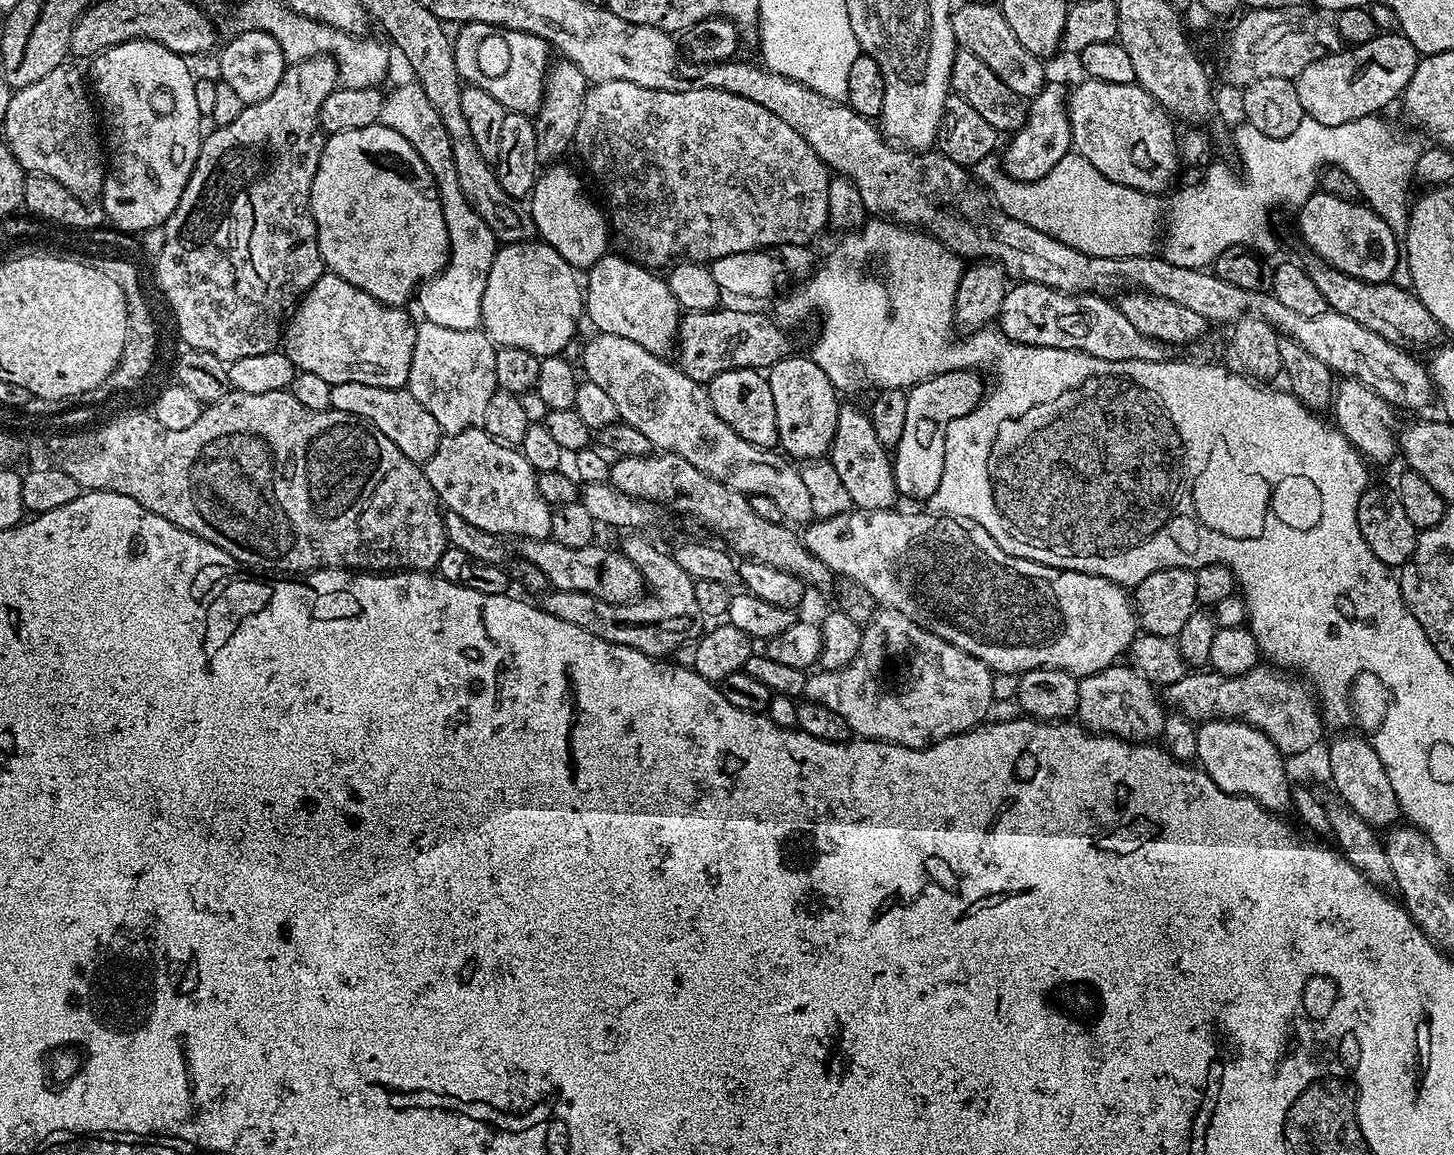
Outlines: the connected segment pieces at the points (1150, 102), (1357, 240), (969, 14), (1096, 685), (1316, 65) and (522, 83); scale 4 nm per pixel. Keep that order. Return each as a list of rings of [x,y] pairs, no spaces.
[[[1087,78],[1081,81],[1076,89],[1073,87],[1068,93],[1068,117],[1075,155],[1084,156],[1086,162],[1110,178],[1110,182],[1139,192],[1163,193],[1163,188],[1171,186],[1176,176],[1176,167],[1180,164],[1180,156],[1176,153],[1178,136],[1176,140],[1176,128],[1172,125],[1174,120],[1168,109],[1137,83],[1119,84]]]
[[[1317,190],[1298,210],[1300,230],[1311,251],[1327,264],[1333,264],[1347,276],[1371,284],[1391,281],[1394,266],[1402,258],[1401,241],[1392,228],[1373,208],[1363,202],[1334,198],[1334,194]]]
[[[964,4],[952,14],[952,29],[957,45],[961,49],[972,51],[1002,80],[1011,90],[1023,98],[1037,96],[1046,83],[1044,77],[1045,61],[1041,57],[1030,54],[1018,38],[1014,38],[1014,30],[1010,30],[1010,22],[1000,13],[999,7],[992,4]]]
[[[1117,662],[1106,670],[1080,680],[1078,706],[1074,716],[1089,732],[1117,736],[1119,740],[1156,742],[1163,737],[1166,708],[1158,699],[1153,683],[1142,672],[1127,663]]]
[[[1399,31],[1380,32],[1369,41],[1353,43],[1318,62],[1310,62],[1296,76],[1294,83],[1302,110],[1322,126],[1342,126],[1342,122],[1354,122],[1354,118],[1383,113],[1387,104],[1403,97],[1421,59],[1421,53]]]
[[[468,22],[457,36],[454,36],[452,49],[454,62],[458,66],[458,74],[465,85],[486,90],[492,97],[498,98],[502,106],[509,112],[517,112],[529,118],[535,117],[542,106],[544,97],[544,79],[548,77],[550,45],[540,36],[529,32],[519,32],[509,28],[498,28],[495,24],[478,24]]]

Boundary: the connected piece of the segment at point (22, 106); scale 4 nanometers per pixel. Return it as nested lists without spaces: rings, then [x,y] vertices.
[[[68,62],[62,63],[50,70],[50,74],[46,74],[46,78],[39,82],[30,82],[30,86],[13,91],[10,106],[6,106],[6,118],[2,121],[2,140],[14,154],[14,158],[18,158],[25,173],[54,178],[56,182],[62,182],[62,186],[66,186],[75,196],[96,198],[104,190],[106,152],[102,147],[102,136],[98,131],[98,112],[94,107],[85,73],[83,76],[70,65]]]

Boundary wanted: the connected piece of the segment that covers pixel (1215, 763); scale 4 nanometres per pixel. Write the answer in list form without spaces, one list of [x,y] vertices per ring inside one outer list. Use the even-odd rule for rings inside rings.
[[[1205,720],[1196,728],[1197,754],[1195,759],[1199,767],[1210,778],[1214,778],[1214,786],[1218,790],[1226,790],[1226,794],[1245,796],[1254,802],[1258,802],[1268,812],[1273,814],[1284,814],[1292,807],[1291,790],[1289,788],[1288,768],[1286,758],[1278,750],[1274,742],[1262,730],[1250,726],[1245,720]]]

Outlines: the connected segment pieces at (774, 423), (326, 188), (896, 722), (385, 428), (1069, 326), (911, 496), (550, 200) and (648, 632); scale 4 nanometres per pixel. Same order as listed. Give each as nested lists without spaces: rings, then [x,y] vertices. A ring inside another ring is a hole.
[[[754,368],[742,370],[726,370],[718,374],[707,384],[710,406],[714,406],[714,414],[734,430],[746,442],[754,442],[754,446],[775,449],[779,445],[778,418],[774,414],[774,394],[770,394],[767,375]]]
[[[379,122],[362,130],[333,132],[325,139],[322,158],[312,179],[310,202],[316,223],[316,241],[325,269],[346,278],[350,286],[366,290],[378,302],[404,306],[426,280],[444,271],[448,264],[448,231],[434,178],[418,158],[418,150]]]
[[[880,608],[873,614],[872,621],[863,625],[858,658],[833,672],[820,670],[809,675],[804,696],[846,718],[850,730],[857,737],[885,740],[907,748],[924,748],[933,740],[968,732],[987,717],[984,715],[994,707],[993,675],[992,669],[978,658],[958,650],[958,646],[950,646],[950,642],[918,626],[918,622],[906,618],[906,614]]]
[[[342,382],[332,385],[330,402],[331,411],[354,414],[360,420],[382,430],[382,434],[386,434],[386,438],[390,438],[390,442],[394,442],[394,446],[398,446],[398,450],[402,450],[402,454],[406,454],[406,458],[416,464],[423,465],[434,454],[434,450],[438,450],[442,435],[438,422],[434,422],[430,410],[426,410],[426,406],[422,406],[422,402],[418,402],[418,398],[414,398],[407,387],[383,388],[362,386],[362,382]]]
[[[1029,280],[1023,282],[1016,282],[1009,287],[1008,292],[1004,296],[1002,302],[1002,310],[998,317],[998,325],[1000,324],[999,331],[1013,344],[1025,344],[1026,346],[1038,346],[1039,348],[1057,348],[1058,350],[1078,350],[1090,354],[1094,358],[1106,358],[1106,362],[1130,362],[1131,360],[1141,360],[1142,362],[1162,362],[1163,360],[1171,360],[1174,356],[1173,345],[1163,344],[1154,338],[1146,338],[1146,334],[1140,333],[1130,321],[1127,320],[1126,314],[1122,314],[1122,310],[1115,303],[1112,304],[1111,299],[1105,298],[1100,294],[1077,294],[1075,292],[1059,292],[1050,286],[1042,286],[1035,284]]]
[[[954,370],[920,380],[907,389],[906,422],[891,457],[897,493],[908,500],[927,502],[938,482],[942,482],[942,466],[946,454],[946,429],[954,418],[970,414],[986,395],[986,384],[972,370]]]
[[[556,162],[539,173],[536,184],[530,193],[530,211],[539,239],[549,244],[570,267],[577,270],[587,270],[597,264],[600,259],[609,255],[608,236],[610,225],[605,209],[599,203],[595,204],[584,193],[584,184],[567,168],[566,165]]]
[[[628,534],[625,536],[628,537],[625,538],[624,545],[622,545],[624,555],[628,556],[630,562],[634,562],[636,569],[643,574],[647,591],[649,593],[653,592],[656,596],[648,594],[631,604],[611,604],[605,600],[594,598],[585,592],[548,590],[539,597],[539,607],[543,608],[546,614],[554,614],[554,618],[562,618],[562,622],[574,622],[574,626],[582,626],[582,630],[586,630],[611,644],[633,648],[653,658],[671,657],[683,643],[699,637],[702,632],[702,627],[700,628],[702,617],[698,610],[698,601],[694,599],[694,581],[692,577],[686,574],[686,570],[682,570],[682,566],[678,566],[678,562],[674,562],[671,554],[667,551],[659,552],[644,537],[647,535]]]

